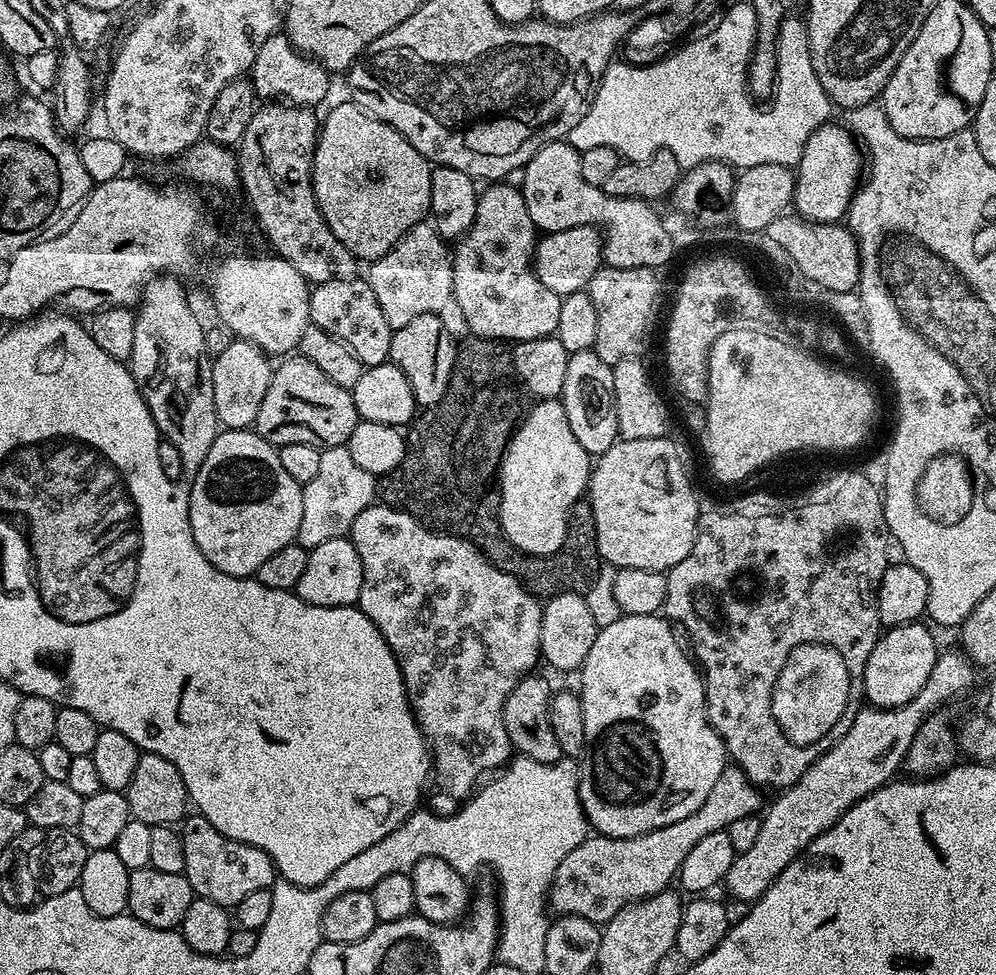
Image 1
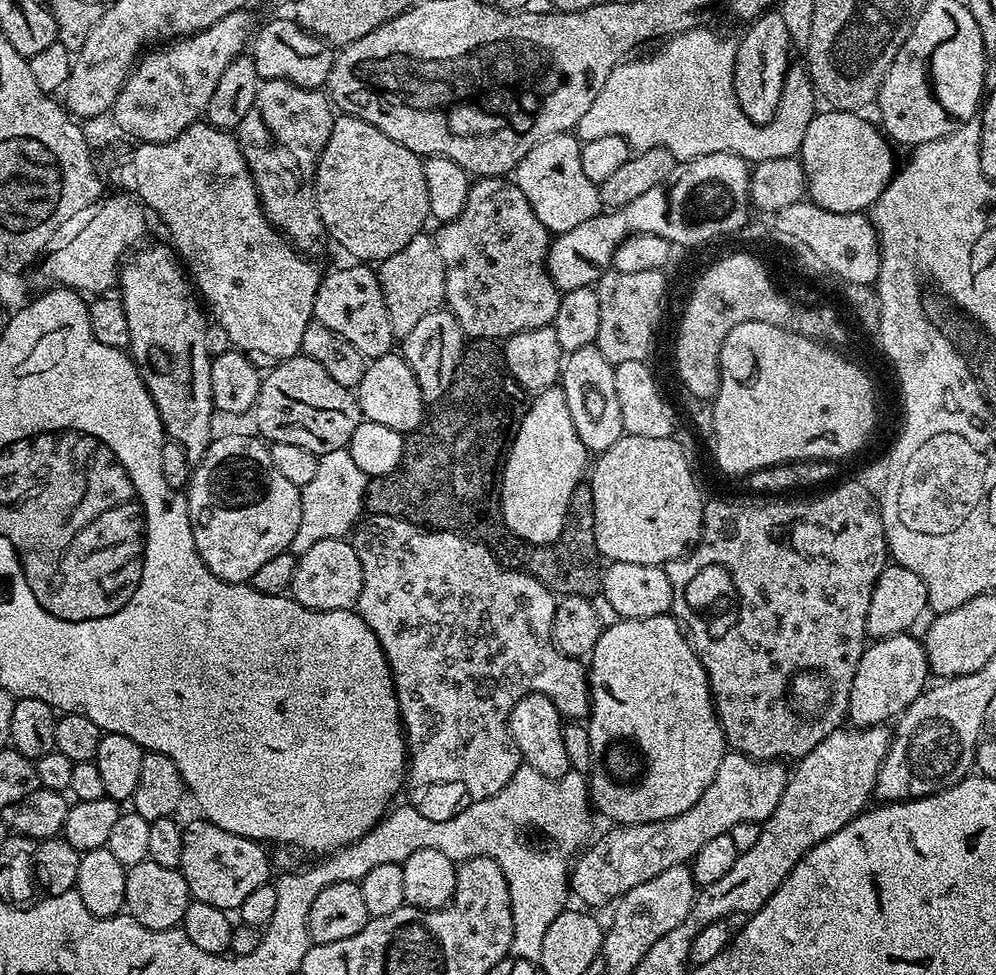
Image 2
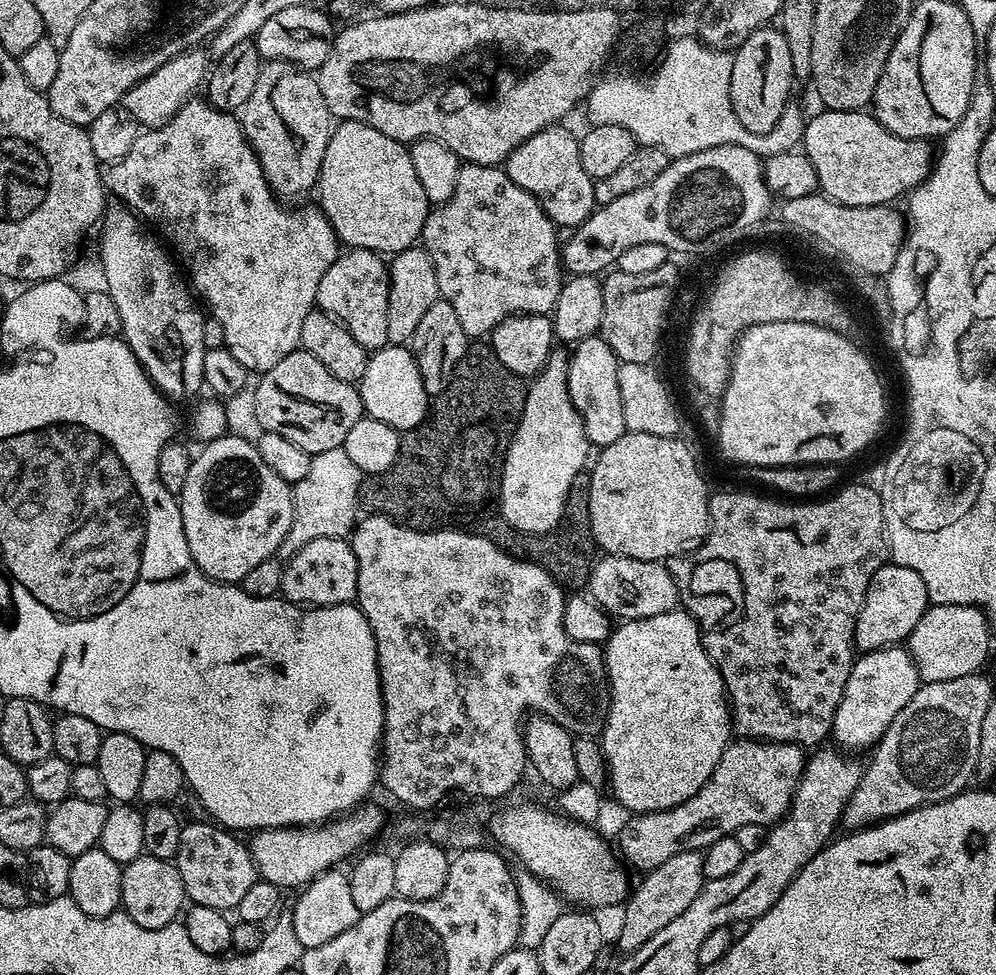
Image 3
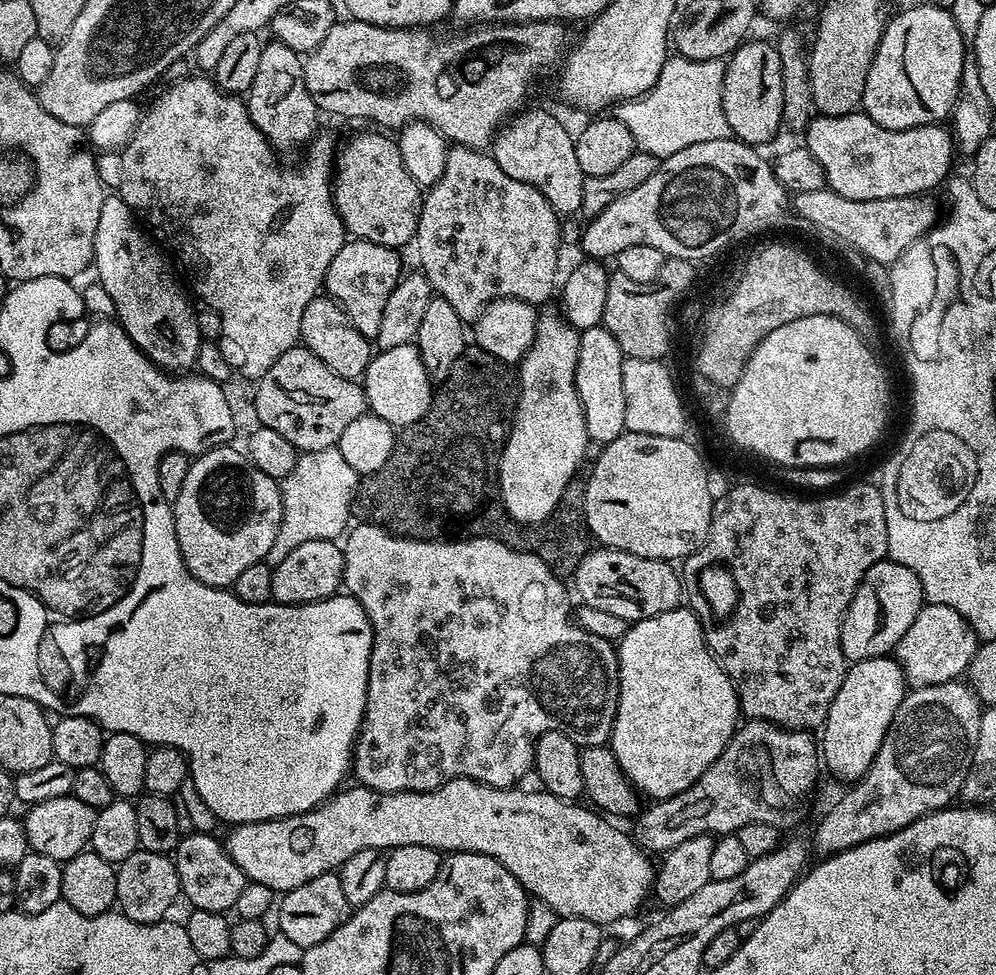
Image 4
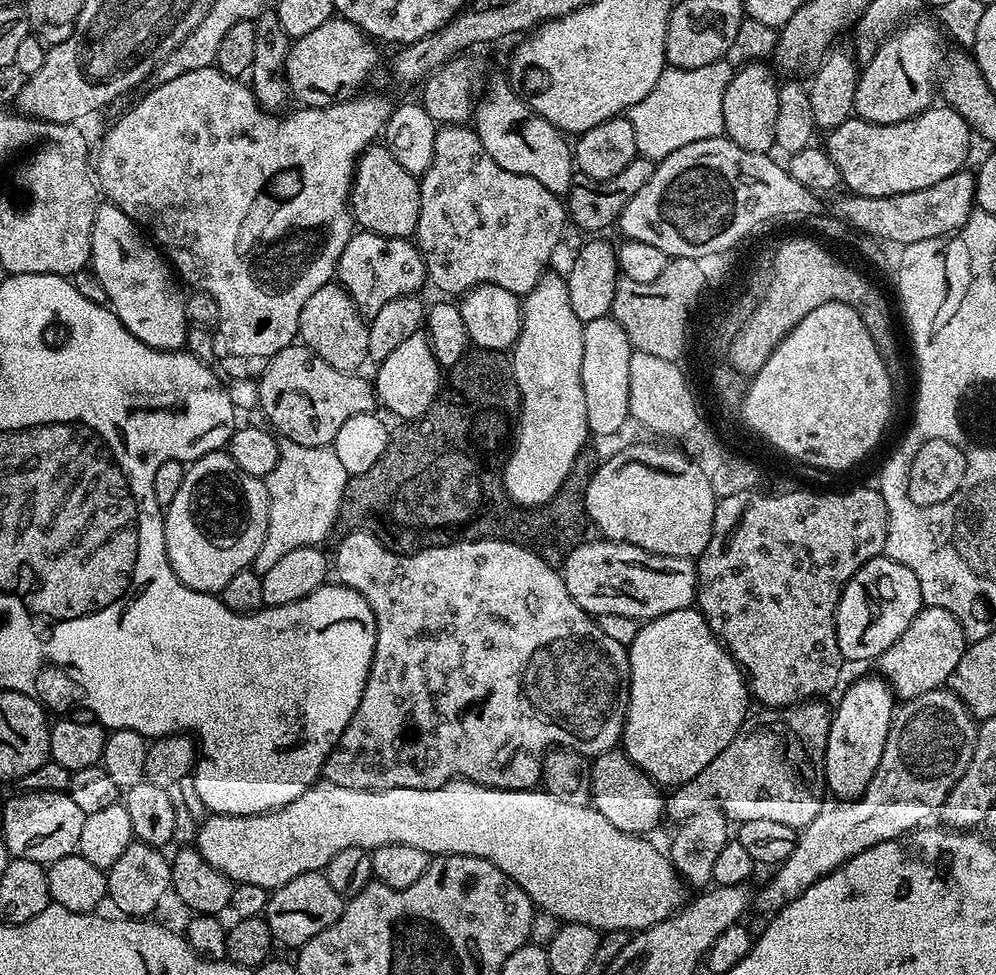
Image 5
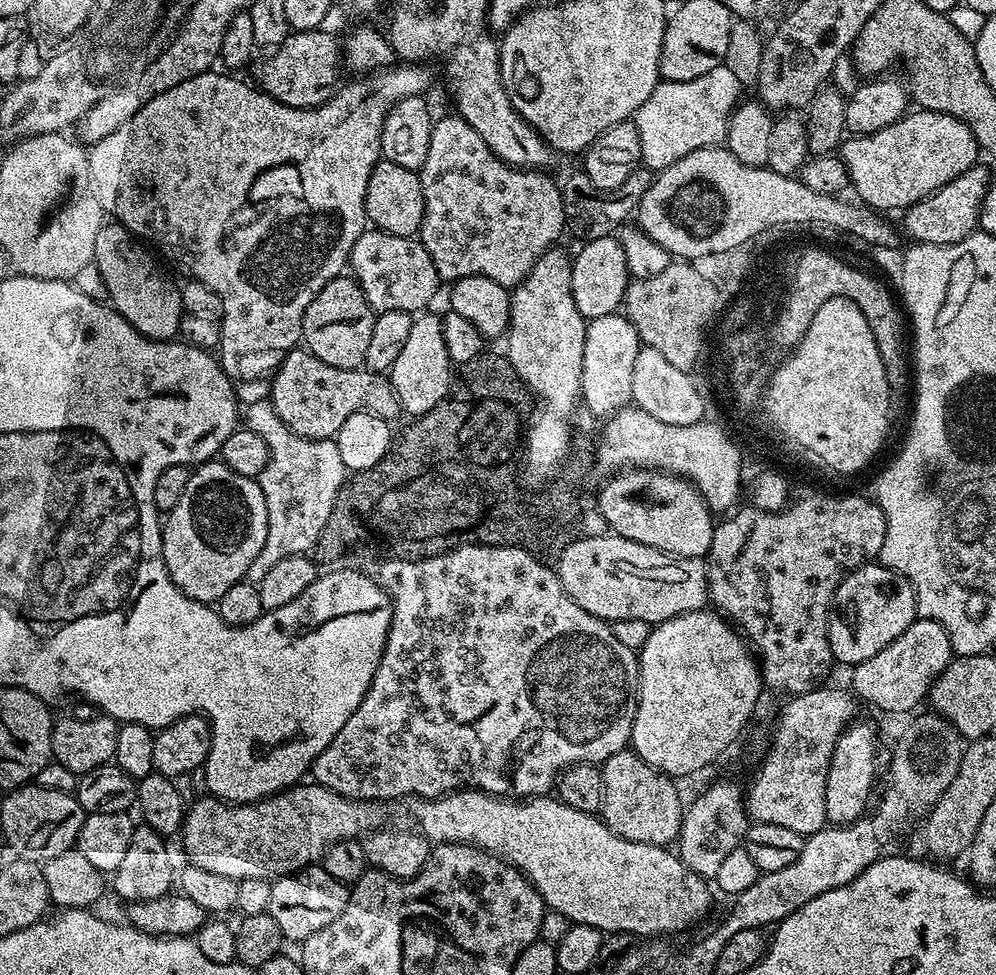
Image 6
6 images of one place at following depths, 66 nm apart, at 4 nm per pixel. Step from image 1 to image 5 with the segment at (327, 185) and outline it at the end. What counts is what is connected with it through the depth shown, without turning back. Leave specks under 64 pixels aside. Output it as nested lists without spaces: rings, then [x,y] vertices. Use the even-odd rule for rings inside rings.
[[[370,146],[364,153],[361,154],[359,160],[356,161],[356,174],[352,178],[352,194],[350,197],[350,203],[352,206],[352,218],[353,221],[363,231],[373,232],[379,236],[403,236],[405,238],[411,237],[416,231],[418,226],[418,214],[420,213],[420,182],[419,179],[413,173],[406,170],[406,166],[402,166],[402,162],[398,162],[398,158],[394,158],[391,148],[387,146],[381,146],[381,148],[376,148],[380,146]]]

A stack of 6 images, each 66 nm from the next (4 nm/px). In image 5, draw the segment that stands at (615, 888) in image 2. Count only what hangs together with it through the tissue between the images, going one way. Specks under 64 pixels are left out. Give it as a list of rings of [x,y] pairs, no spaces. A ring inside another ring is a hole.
[[[805,702],[803,704],[796,704],[793,708],[782,708],[779,710],[760,710],[760,713],[749,715],[748,719],[744,721],[744,725],[740,727],[738,730],[738,734],[734,734],[734,738],[730,742],[730,746],[726,746],[726,750],[722,750],[722,754],[718,754],[718,758],[714,758],[714,762],[710,762],[710,766],[706,766],[706,770],[702,770],[702,774],[698,774],[695,776],[690,782],[686,782],[685,784],[679,785],[675,789],[676,792],[673,796],[669,795],[666,800],[666,816],[670,821],[676,820],[675,822],[683,822],[691,818],[694,814],[698,814],[704,808],[709,806],[715,806],[719,811],[723,812],[725,816],[728,817],[729,821],[739,822],[740,824],[745,824],[746,822],[779,822],[782,826],[790,826],[791,828],[795,828],[797,830],[803,830],[806,825],[810,822],[814,822],[814,818],[817,814],[819,814],[820,809],[822,807],[822,801],[820,801],[820,788],[822,792],[822,785],[824,784],[824,755],[826,754],[826,738],[830,734],[830,722],[832,721],[832,712],[830,711],[829,705],[828,708],[824,705],[824,702]]]

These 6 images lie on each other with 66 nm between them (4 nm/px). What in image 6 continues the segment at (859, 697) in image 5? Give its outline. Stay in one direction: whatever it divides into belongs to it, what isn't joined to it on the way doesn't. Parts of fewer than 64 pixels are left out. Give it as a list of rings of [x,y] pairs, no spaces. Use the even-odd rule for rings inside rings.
[[[853,722],[840,733],[830,758],[826,778],[825,821],[829,825],[853,824],[865,815],[869,807],[868,795],[872,792],[872,775],[876,772],[876,748],[872,745],[872,728],[868,724]]]

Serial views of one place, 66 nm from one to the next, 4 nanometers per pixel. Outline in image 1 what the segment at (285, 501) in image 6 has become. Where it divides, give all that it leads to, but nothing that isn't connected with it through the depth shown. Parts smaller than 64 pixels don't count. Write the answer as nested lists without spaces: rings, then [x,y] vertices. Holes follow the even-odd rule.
[[[347,446],[339,448],[325,448],[322,451],[322,463],[318,475],[310,478],[310,482],[303,485],[304,497],[302,498],[302,526],[298,530],[296,540],[309,550],[322,546],[322,542],[330,542],[330,538],[348,536],[354,526],[354,518],[370,507],[378,496],[377,477],[370,474],[370,470],[362,470]]]

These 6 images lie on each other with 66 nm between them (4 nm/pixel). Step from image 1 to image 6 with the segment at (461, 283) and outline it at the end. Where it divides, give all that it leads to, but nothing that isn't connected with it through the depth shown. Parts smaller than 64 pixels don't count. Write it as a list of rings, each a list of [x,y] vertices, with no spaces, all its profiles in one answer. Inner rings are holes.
[[[459,114],[451,115],[444,116],[441,120],[439,117],[433,123],[432,133],[430,134],[430,150],[426,150],[426,162],[419,171],[420,181],[422,182],[422,198],[424,199],[424,217],[422,218],[418,239],[421,244],[426,246],[430,258],[434,258],[434,270],[438,270],[441,281],[455,282],[464,276],[485,276],[494,282],[498,282],[503,288],[511,290],[524,281],[530,274],[534,262],[538,262],[538,258],[542,258],[542,254],[557,243],[556,239],[562,234],[565,235],[564,198],[561,185],[555,184],[550,177],[544,176],[548,174],[543,171],[513,168],[511,164],[499,160],[494,154],[494,150],[490,150],[490,146],[486,146],[486,142],[482,142],[482,134],[478,134],[478,130],[474,130],[474,126],[467,124]]]

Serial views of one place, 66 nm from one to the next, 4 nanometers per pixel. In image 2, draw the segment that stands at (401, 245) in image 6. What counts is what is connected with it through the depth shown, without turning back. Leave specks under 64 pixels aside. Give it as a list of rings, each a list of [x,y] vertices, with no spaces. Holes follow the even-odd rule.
[[[352,262],[349,265],[349,268],[336,268],[333,272],[325,271],[321,275],[312,315],[322,322],[322,326],[330,326],[334,334],[346,338],[350,346],[373,361],[394,348],[390,318],[386,314],[386,298],[382,294],[380,277],[375,267],[364,262]]]

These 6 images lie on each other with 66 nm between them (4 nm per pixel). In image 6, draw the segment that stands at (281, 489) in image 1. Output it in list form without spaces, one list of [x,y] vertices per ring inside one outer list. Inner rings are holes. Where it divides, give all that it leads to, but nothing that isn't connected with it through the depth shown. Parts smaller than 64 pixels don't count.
[[[213,458],[199,465],[189,475],[188,481],[186,482],[186,490],[182,490],[182,498],[178,498],[178,506],[174,506],[174,510],[167,513],[166,519],[163,521],[162,531],[164,537],[162,538],[162,554],[166,562],[166,570],[170,574],[170,578],[178,586],[178,590],[182,590],[182,594],[186,594],[203,604],[215,605],[216,601],[222,598],[222,594],[226,594],[226,590],[230,590],[230,586],[234,586],[238,581],[247,577],[248,571],[250,570],[250,562],[254,562],[254,558],[258,558],[258,550],[262,550],[262,546],[266,542],[267,529],[268,515],[266,514],[266,498],[260,489],[259,479],[238,474],[234,470],[230,470],[230,466],[226,466],[223,459]]]

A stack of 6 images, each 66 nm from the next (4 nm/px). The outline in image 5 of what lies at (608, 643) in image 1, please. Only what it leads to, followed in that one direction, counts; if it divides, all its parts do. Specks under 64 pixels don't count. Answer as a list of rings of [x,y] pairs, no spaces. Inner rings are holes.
[[[695,607],[674,610],[670,614],[662,614],[658,618],[647,621],[634,638],[634,642],[627,645],[627,650],[628,661],[630,662],[630,678],[626,682],[626,715],[624,717],[622,750],[649,778],[655,780],[661,786],[667,786],[667,784],[679,786],[690,782],[695,776],[702,774],[702,770],[706,770],[706,766],[710,766],[710,762],[714,762],[714,758],[718,758],[718,754],[722,754],[722,750],[726,750],[726,746],[730,746],[734,734],[738,734],[738,730],[748,719],[750,715],[750,709],[748,709],[750,693],[747,679],[741,672],[740,665],[724,649],[724,645],[716,639],[716,635],[712,633],[710,626],[704,620],[704,616]]]

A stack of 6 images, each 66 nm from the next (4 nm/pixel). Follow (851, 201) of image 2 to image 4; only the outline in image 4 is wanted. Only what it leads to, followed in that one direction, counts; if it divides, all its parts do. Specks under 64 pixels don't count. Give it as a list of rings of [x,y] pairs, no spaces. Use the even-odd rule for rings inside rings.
[[[857,110],[850,114],[842,114],[841,116],[822,116],[813,115],[809,120],[807,128],[802,133],[803,143],[810,150],[810,154],[814,154],[814,158],[818,158],[818,164],[822,166],[824,171],[824,183],[829,188],[833,188],[838,194],[842,194],[842,198],[854,198],[855,200],[873,200],[874,198],[902,198],[903,196],[918,196],[921,194],[931,193],[931,188],[936,188],[945,183],[949,177],[948,171],[952,168],[952,148],[954,152],[954,136],[951,131],[944,129],[943,123],[927,124],[926,126],[918,126],[910,130],[886,130],[882,126],[878,126],[871,120],[863,110]]]

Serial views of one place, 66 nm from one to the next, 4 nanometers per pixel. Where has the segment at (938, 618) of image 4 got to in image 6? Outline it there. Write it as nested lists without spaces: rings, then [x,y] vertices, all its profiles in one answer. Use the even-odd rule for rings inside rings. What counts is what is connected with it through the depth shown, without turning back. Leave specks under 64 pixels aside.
[[[917,618],[910,626],[906,626],[906,630],[902,630],[902,634],[898,634],[898,638],[894,638],[894,642],[890,642],[890,646],[878,650],[878,654],[874,654],[874,658],[866,658],[866,662],[855,665],[851,669],[852,684],[850,683],[850,688],[863,703],[865,700],[866,703],[873,704],[874,707],[881,708],[884,712],[912,714],[921,707],[920,703],[925,703],[932,684],[946,670],[953,657],[952,643],[943,626],[937,620]]]

